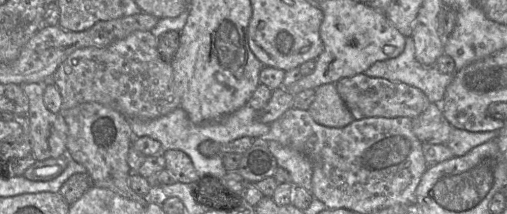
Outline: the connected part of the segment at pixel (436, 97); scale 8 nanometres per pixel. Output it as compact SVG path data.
M412 36L406 37L404 51L398 57L376 62L364 73L370 77L385 78L417 87L435 104L441 104L445 90L453 79L453 74L441 72L436 64L423 65L416 60Z

